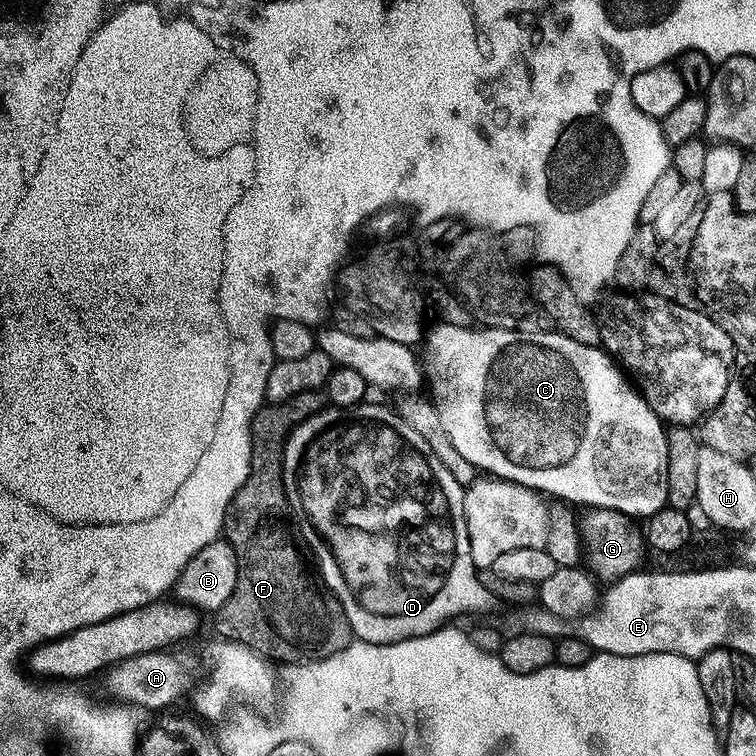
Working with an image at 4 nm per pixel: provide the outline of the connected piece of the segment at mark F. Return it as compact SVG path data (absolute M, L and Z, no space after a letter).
M303 392L288 400L265 403L257 412L252 420L252 469L248 471L246 482L242 482L228 504L228 515L224 517L223 531L236 555L238 578L234 594L230 594L224 607L215 613L216 632L220 635L217 637L253 648L257 654L272 662L283 658L284 644L290 651L297 652L301 661L305 661L321 660L330 654L338 654L354 640L339 604L330 602L325 589L315 579L312 581L308 577L304 569L305 553L296 549L288 533L288 524L284 521L284 512L286 516L289 511L288 495L284 493L284 444L293 428L297 428L303 420L318 411L316 398L316 392Z

